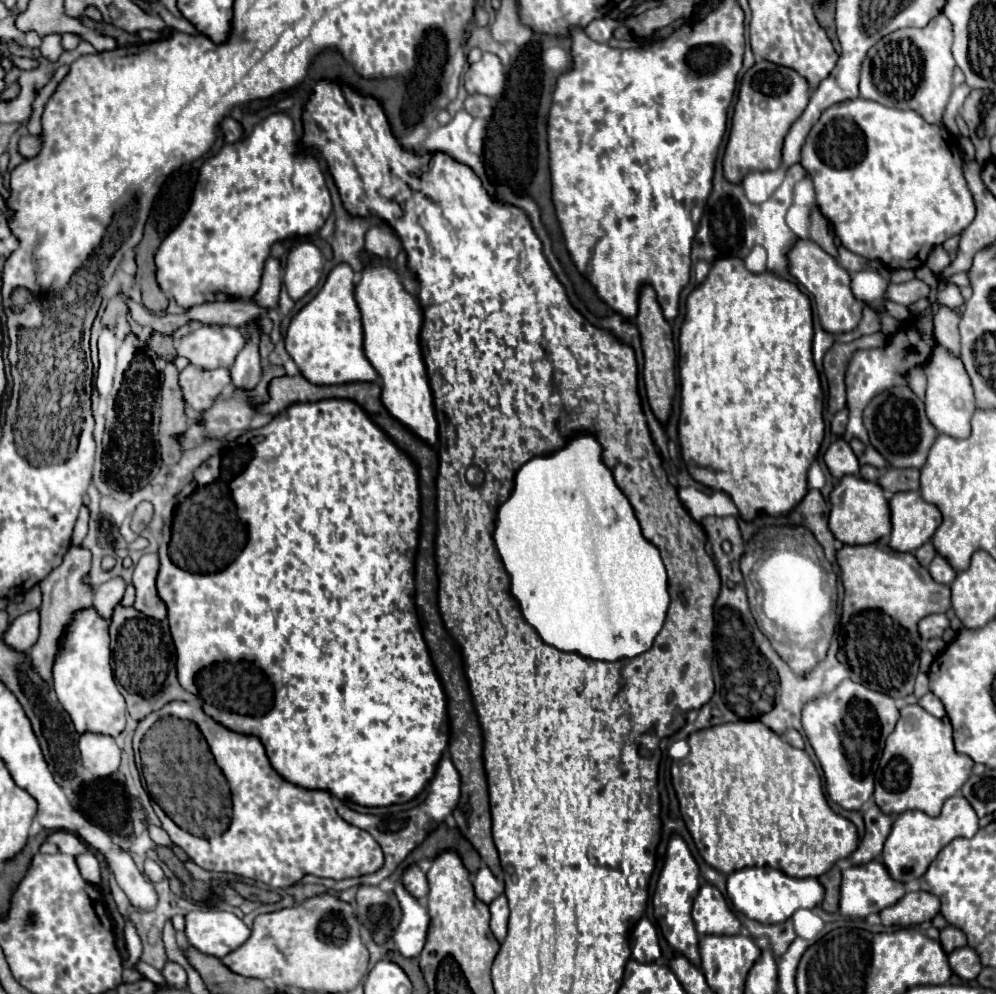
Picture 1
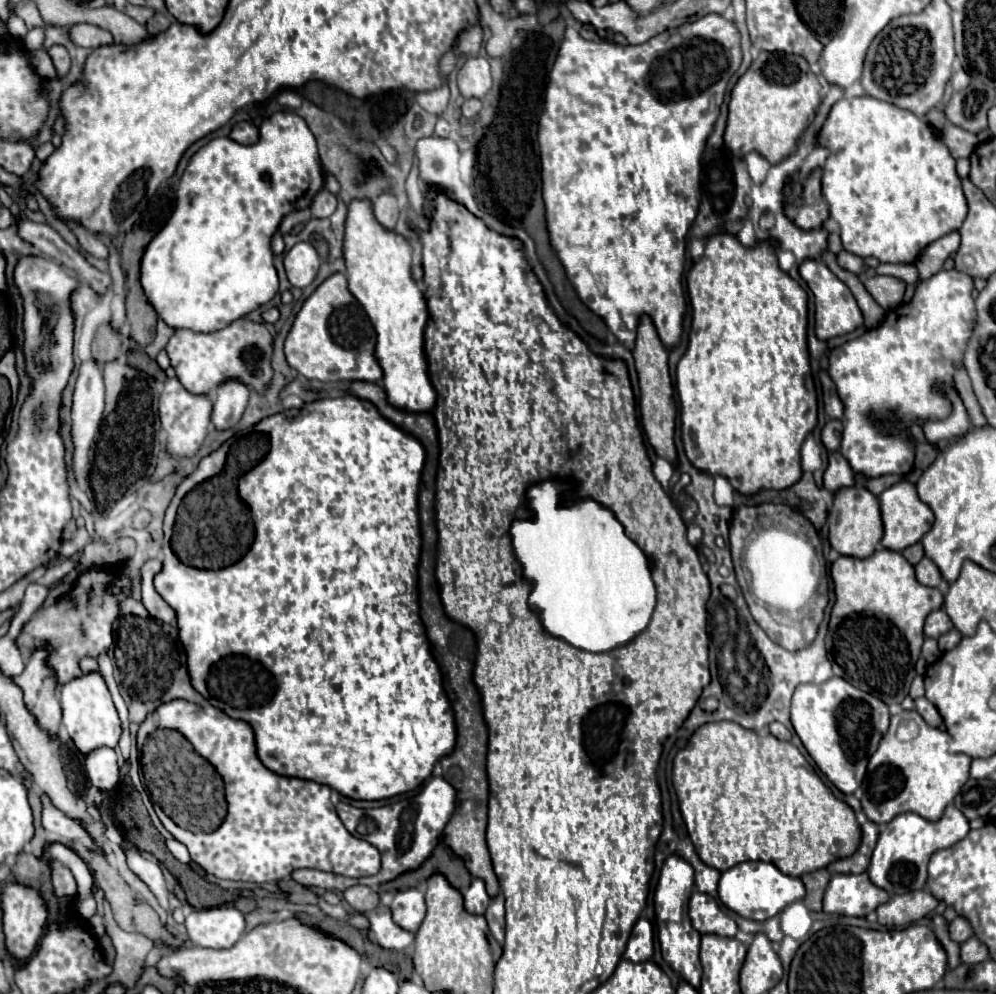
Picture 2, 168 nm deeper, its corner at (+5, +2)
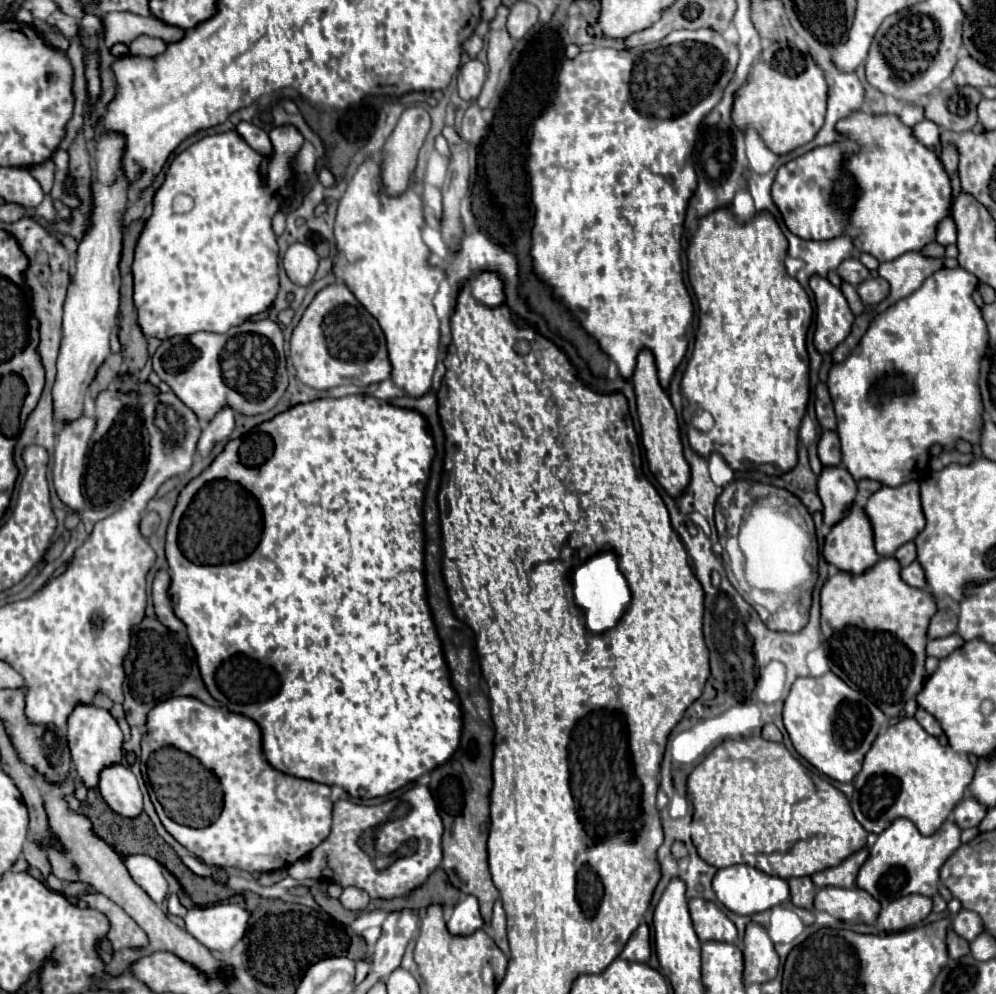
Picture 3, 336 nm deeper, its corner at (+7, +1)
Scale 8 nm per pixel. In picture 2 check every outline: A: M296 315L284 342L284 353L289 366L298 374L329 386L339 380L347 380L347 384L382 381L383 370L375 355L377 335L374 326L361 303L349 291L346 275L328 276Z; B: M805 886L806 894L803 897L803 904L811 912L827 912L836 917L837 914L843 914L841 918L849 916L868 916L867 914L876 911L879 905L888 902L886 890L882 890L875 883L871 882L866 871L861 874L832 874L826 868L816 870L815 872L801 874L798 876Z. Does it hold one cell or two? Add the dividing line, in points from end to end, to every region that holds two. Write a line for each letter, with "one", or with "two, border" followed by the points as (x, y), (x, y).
A: one
B: two, border (832, 875), (824, 889), (821, 901), (822, 910)

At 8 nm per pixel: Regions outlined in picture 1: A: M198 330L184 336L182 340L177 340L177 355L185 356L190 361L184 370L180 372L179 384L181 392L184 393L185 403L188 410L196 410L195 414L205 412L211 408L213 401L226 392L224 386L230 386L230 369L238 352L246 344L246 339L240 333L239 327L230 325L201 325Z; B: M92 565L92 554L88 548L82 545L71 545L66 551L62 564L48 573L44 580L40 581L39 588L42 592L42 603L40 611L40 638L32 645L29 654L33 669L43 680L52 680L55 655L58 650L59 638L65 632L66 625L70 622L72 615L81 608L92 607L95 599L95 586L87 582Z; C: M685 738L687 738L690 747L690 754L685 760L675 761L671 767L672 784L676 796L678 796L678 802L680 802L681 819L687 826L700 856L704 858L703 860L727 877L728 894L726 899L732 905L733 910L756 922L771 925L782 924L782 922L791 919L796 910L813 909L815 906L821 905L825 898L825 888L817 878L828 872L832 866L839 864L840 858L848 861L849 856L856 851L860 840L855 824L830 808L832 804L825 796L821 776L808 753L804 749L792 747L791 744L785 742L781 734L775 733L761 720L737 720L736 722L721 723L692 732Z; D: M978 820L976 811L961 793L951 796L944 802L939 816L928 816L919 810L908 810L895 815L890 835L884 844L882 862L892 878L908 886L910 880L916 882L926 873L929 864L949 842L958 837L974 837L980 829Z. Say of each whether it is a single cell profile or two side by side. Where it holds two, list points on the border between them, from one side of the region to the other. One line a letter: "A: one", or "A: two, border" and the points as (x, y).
A: two, border (190, 363), (206, 370), (214, 369), (218, 366), (225, 366), (228, 369)
B: one
C: two, border (726, 876), (742, 867), (758, 865), (774, 867), (792, 877), (814, 877), (816, 879)
D: one

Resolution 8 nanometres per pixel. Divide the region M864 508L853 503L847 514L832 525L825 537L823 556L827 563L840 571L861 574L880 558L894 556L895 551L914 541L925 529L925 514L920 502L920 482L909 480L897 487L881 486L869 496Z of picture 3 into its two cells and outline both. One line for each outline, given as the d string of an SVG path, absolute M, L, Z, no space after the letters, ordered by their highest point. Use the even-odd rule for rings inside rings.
M909 480L897 487L881 486L879 491L869 496L864 506L873 527L874 547L880 558L894 556L895 551L914 541L915 537L925 529L925 514L920 502L920 482Z
M853 503L847 514L838 523L832 525L829 534L825 537L823 556L827 563L834 565L840 571L861 574L880 560L879 554L874 547L873 527L869 516L865 514L865 509Z

